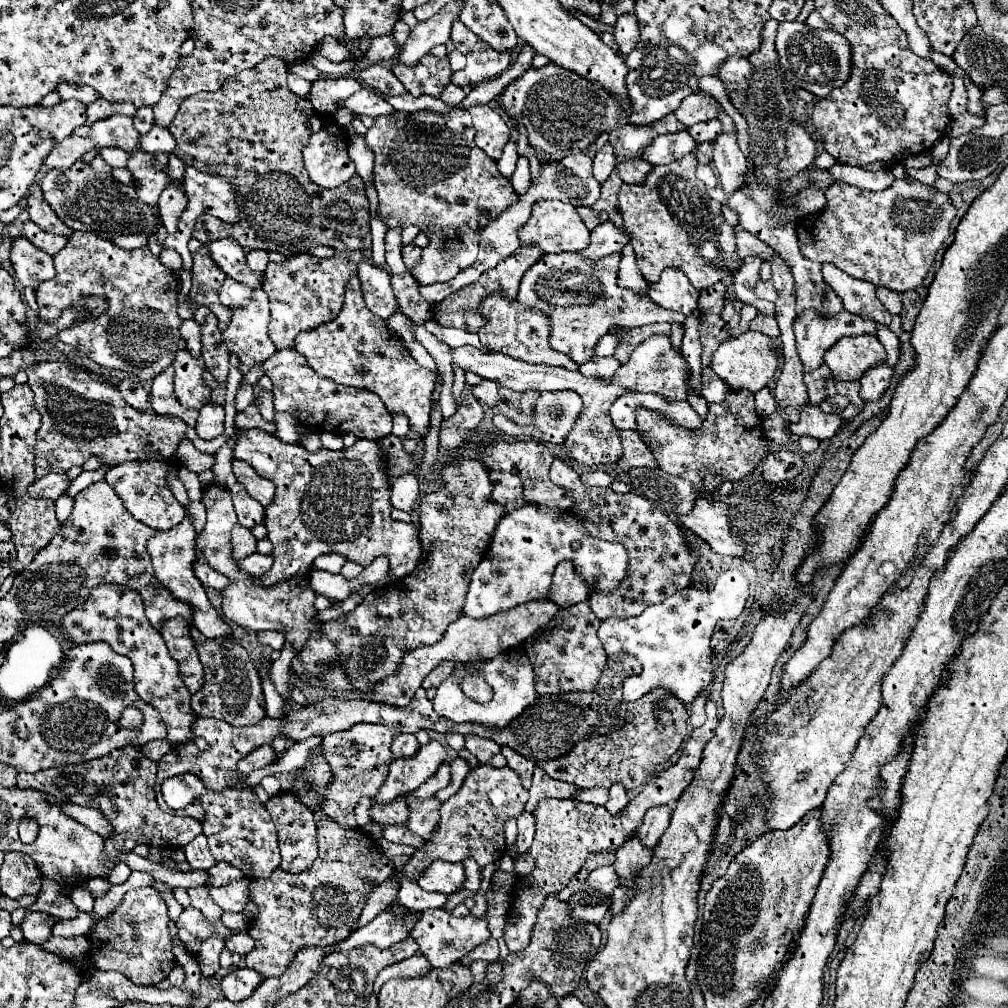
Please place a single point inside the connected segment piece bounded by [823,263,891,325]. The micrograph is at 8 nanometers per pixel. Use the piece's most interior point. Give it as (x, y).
(858, 296)

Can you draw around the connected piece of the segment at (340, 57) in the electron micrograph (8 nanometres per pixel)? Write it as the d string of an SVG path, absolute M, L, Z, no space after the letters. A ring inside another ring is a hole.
M323 39L323 41L317 45L317 51L319 51L323 57L327 57L329 61L335 61L335 63L345 61L345 55L351 57L351 51L349 51L341 41L337 41L337 39Z

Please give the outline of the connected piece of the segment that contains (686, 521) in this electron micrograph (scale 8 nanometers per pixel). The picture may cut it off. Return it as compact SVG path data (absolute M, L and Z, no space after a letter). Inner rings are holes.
M703 497L698 498L693 510L679 516L679 520L683 526L705 539L715 553L729 557L747 555L743 539L733 531L733 525L729 523L729 507L723 501L710 502Z

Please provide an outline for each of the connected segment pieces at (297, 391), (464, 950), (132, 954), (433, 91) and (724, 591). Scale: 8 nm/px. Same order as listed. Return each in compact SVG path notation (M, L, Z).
M295 349L277 351L263 363L265 375L273 381L275 411L287 411L299 423L313 432L355 433L365 439L381 439L391 433L393 417L381 403L381 399L365 389L337 385L331 379L319 377Z
M427 909L423 911L423 917L417 921L417 927L413 927L411 937L417 941L417 945L421 947L421 953L429 959L433 967L449 967L461 961L477 945L485 943L491 937L491 933L489 933L485 915L483 917L453 917L445 909Z
M153 887L133 889L109 917L97 923L95 933L89 935L89 959L97 965L97 969L115 969L125 973L135 985L159 983L167 979L167 975L175 967L167 923L167 905L161 893Z
M423 55L415 65L393 63L391 73L403 83L405 91L413 97L431 95L441 97L441 91L451 83L451 67L447 57Z
M723 579L711 591L699 591L685 587L677 591L667 601L645 609L633 619L605 619L599 627L599 639L607 655L617 655L621 651L633 653L643 663L643 673L623 681L623 699L641 699L655 687L671 691L683 705L689 705L701 689L711 683L711 649L709 639L715 625L721 619L735 619L741 615L745 601L749 597L749 581Z

